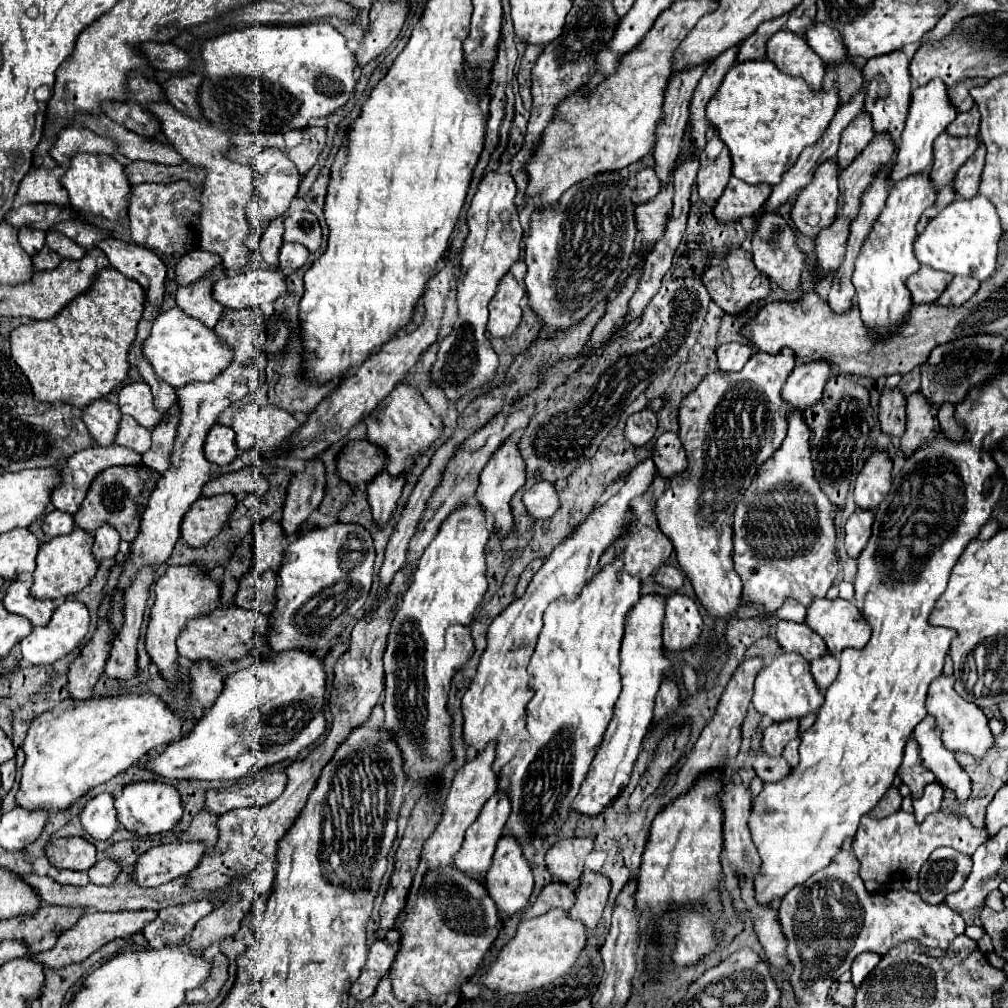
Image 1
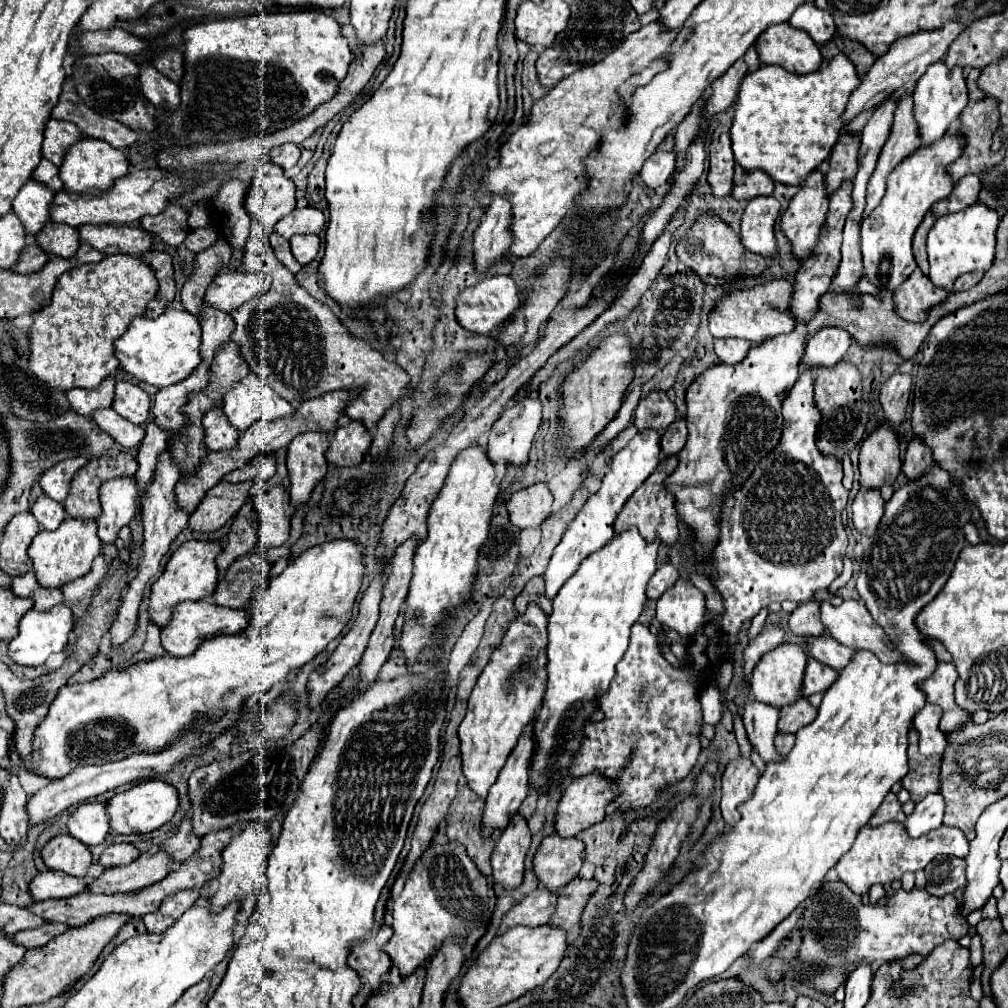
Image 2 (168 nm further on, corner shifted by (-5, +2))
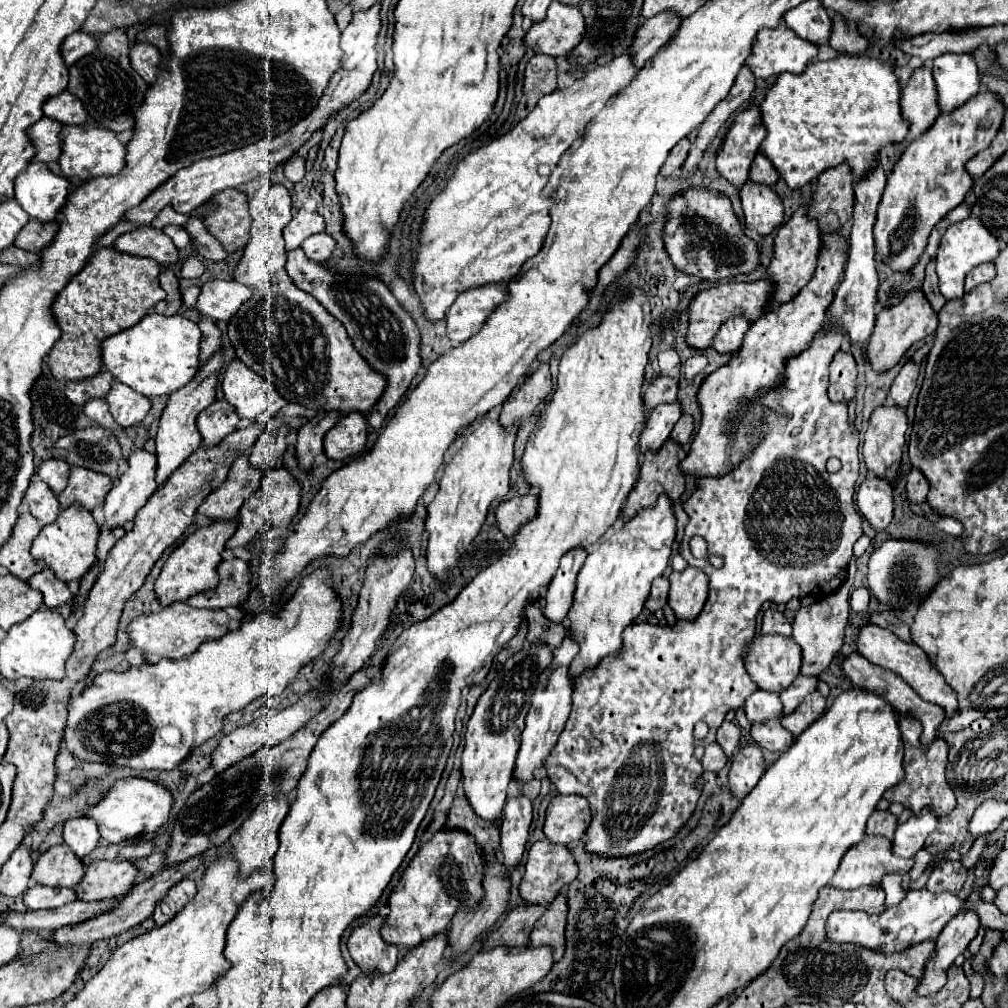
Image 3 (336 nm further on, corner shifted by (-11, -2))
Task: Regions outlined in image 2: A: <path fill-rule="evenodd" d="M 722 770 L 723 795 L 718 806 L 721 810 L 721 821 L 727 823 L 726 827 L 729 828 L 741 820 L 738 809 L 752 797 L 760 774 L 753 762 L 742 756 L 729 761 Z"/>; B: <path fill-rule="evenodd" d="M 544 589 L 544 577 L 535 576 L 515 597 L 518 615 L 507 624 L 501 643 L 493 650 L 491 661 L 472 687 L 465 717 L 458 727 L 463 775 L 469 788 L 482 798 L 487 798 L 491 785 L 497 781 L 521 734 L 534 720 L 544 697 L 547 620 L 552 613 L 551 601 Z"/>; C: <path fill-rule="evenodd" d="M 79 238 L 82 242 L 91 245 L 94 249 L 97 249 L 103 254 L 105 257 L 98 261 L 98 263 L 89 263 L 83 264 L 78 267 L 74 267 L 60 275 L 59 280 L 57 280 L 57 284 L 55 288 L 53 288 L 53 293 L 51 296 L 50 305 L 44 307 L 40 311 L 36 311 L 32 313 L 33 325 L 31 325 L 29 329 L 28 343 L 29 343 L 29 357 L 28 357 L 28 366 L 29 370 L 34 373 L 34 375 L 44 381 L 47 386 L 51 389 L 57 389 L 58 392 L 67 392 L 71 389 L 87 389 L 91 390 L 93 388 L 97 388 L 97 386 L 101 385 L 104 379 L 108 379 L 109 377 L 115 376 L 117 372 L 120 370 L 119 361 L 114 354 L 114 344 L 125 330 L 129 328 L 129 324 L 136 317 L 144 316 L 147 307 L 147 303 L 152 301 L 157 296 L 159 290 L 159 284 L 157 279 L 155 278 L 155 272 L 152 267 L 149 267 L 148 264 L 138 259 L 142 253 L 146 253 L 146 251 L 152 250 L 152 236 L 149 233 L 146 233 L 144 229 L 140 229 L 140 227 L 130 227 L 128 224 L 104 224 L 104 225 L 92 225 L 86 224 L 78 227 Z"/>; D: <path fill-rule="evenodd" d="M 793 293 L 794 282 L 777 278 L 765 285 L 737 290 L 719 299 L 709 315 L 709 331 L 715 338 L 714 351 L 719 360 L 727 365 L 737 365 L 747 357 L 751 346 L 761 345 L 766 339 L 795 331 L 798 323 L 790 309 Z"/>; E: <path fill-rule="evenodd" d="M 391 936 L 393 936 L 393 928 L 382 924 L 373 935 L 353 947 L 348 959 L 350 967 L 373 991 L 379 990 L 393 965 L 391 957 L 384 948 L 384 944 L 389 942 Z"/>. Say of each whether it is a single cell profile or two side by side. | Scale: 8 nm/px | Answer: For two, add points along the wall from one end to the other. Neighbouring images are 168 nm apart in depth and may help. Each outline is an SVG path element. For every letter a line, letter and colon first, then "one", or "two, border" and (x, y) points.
A: one
B: two, border (518, 614), (522, 613), (525, 607), (534, 601), (547, 615)
C: two, border (105, 256), (116, 252), (137, 256)
D: two, border (715, 338), (742, 337), (752, 345)
E: one

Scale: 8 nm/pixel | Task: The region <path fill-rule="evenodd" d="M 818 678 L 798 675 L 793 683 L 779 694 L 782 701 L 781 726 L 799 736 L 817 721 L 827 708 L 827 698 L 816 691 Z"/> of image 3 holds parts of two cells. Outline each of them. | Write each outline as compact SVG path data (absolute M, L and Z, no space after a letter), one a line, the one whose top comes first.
M798 675L794 679L793 683L784 689L779 694L780 701L782 701L782 714L781 716L790 715L803 701L803 698L816 691L818 686L818 678L805 677L804 675Z
M812 691L803 698L802 703L790 715L781 716L781 726L785 727L788 733L799 736L823 715L826 708L827 698L819 691Z

